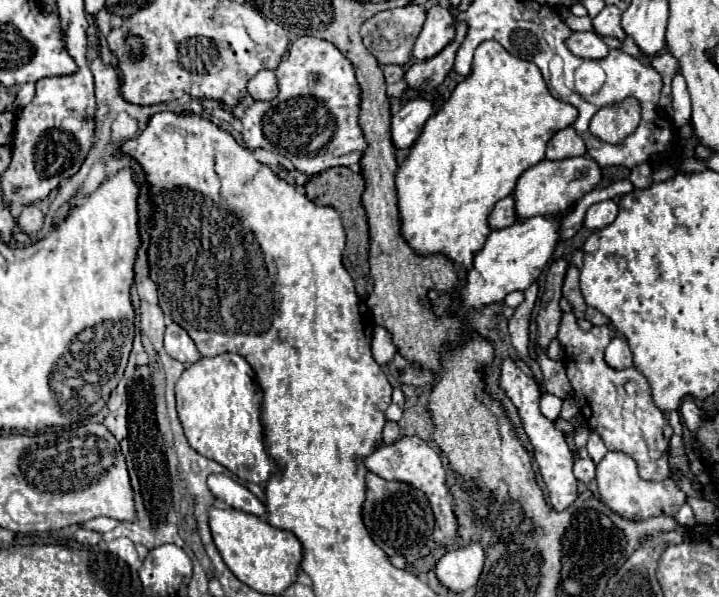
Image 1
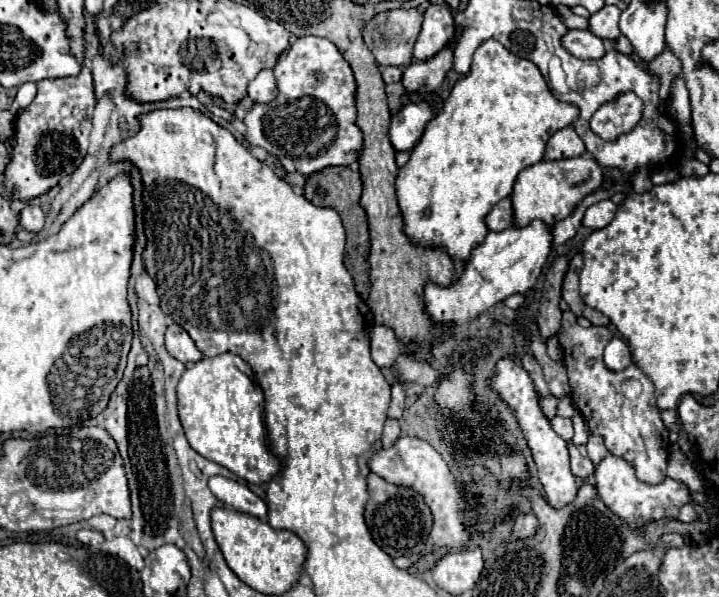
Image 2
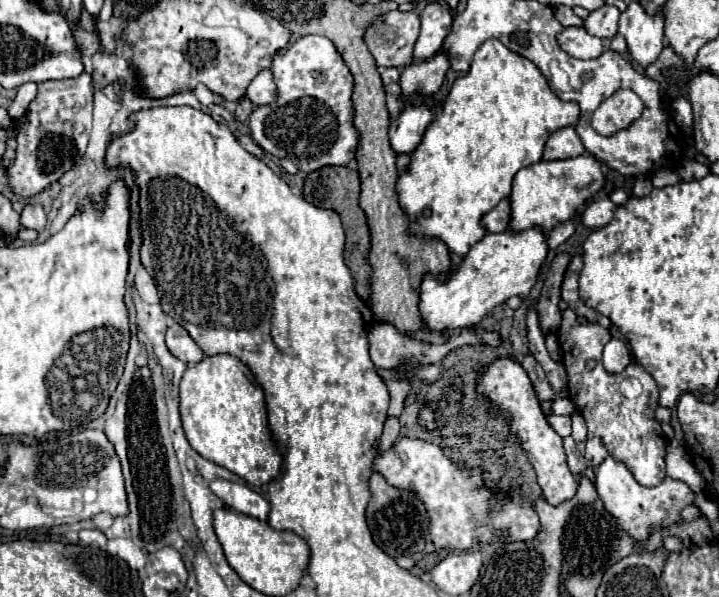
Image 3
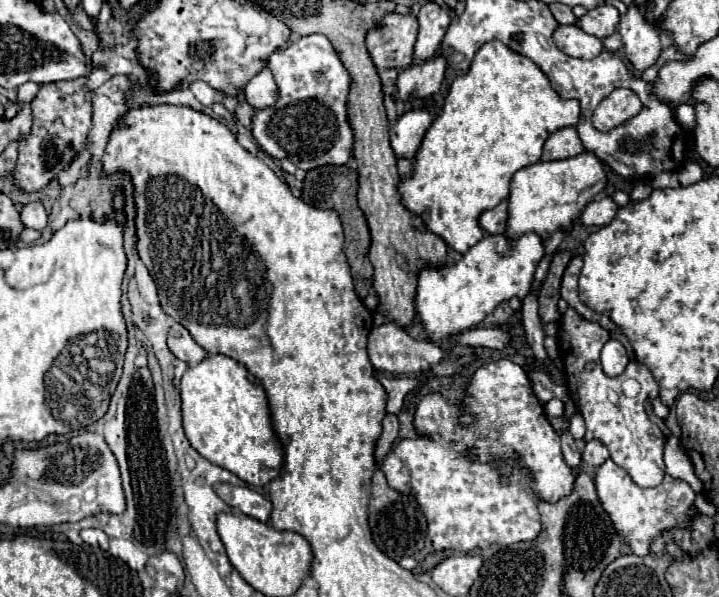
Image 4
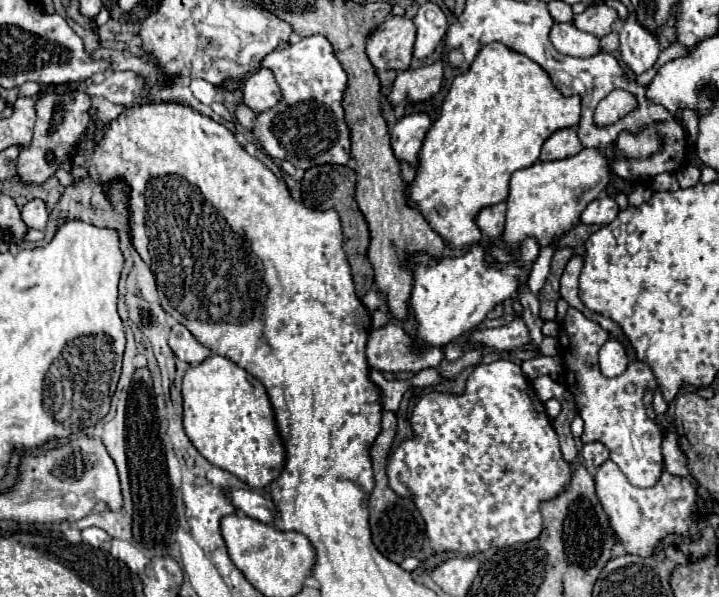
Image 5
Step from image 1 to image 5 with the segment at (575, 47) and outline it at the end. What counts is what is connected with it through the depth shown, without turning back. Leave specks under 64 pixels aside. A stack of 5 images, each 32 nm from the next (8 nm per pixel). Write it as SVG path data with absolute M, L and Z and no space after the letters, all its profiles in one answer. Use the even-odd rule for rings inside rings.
M556 22L552 26L550 42L560 54L568 54L576 58L590 58L600 52L600 44L596 36L572 28L572 24L566 22Z

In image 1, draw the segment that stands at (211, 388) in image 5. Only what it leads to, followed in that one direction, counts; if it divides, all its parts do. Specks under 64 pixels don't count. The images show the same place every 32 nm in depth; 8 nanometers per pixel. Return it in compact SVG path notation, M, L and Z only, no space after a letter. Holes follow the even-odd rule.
M238 354L200 358L188 366L176 384L178 416L188 444L202 456L216 460L240 480L264 484L276 472L276 462L264 448L260 422L262 390L254 382L254 370Z

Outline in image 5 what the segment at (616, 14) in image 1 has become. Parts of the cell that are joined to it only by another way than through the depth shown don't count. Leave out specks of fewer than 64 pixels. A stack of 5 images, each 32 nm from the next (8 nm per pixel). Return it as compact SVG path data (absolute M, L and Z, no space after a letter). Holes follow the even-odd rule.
M594 4L594 6L588 6L582 14L574 14L572 24L578 30L584 30L602 38L610 32L610 26L614 24L614 20L616 20L616 12L612 8L608 8L606 4Z

